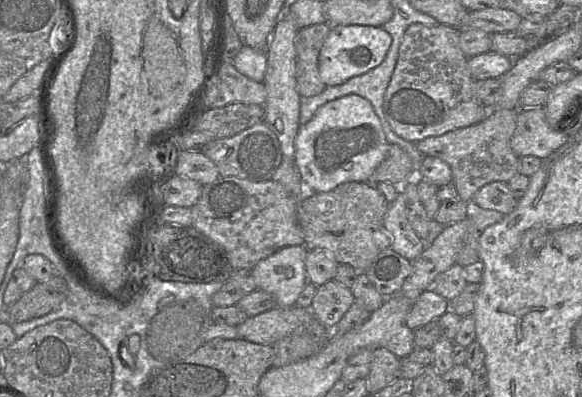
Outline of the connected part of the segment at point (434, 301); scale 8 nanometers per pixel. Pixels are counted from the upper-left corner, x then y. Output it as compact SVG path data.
M433 288L425 290L414 302L406 319L406 326L415 331L432 320L438 320L449 308L449 301Z

